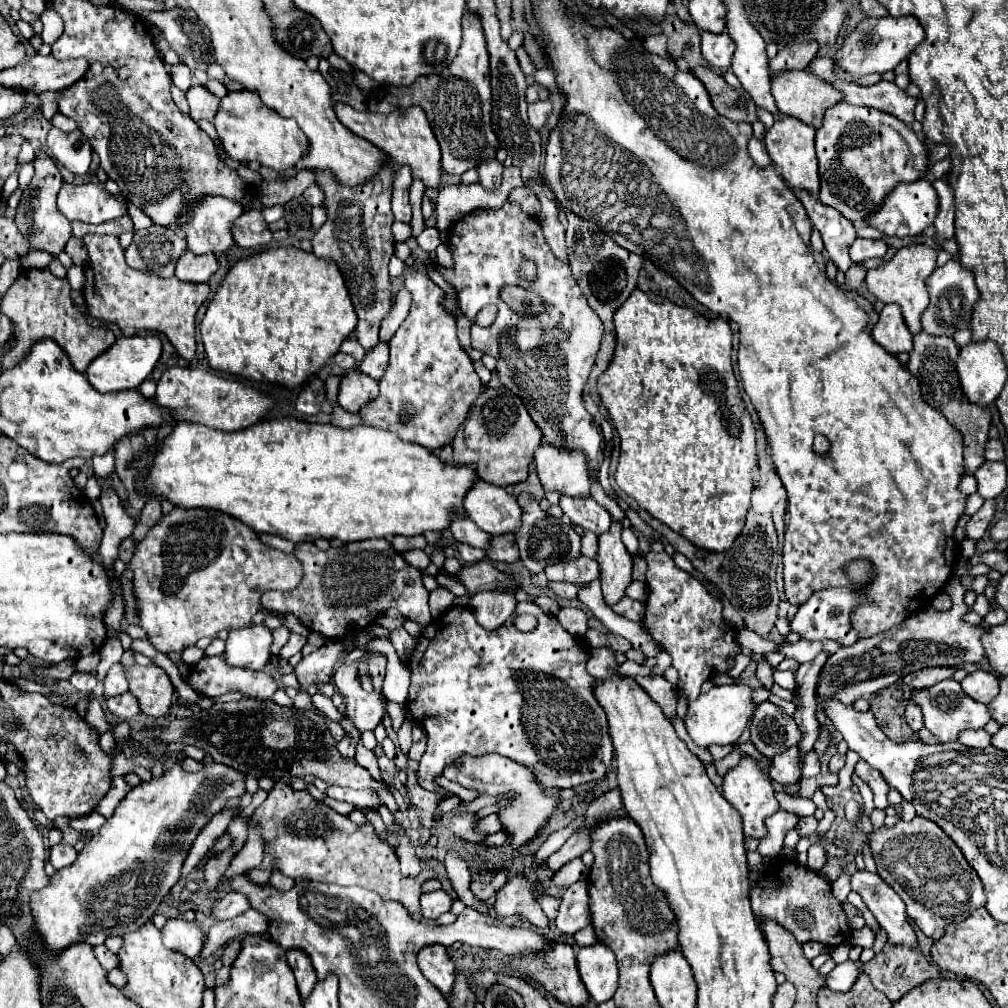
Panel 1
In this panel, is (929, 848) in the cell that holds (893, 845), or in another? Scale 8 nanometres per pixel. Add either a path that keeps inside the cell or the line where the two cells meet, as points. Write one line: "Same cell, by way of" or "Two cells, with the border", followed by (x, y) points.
Same cell, by way of (911, 843)

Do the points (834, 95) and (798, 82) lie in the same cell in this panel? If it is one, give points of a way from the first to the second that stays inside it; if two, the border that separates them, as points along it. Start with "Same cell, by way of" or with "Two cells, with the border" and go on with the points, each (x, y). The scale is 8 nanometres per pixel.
Same cell, by way of (816, 86)

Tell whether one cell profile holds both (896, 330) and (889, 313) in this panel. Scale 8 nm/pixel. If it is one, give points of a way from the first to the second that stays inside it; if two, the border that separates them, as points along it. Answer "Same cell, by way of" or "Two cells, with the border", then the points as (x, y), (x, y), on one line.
Same cell, by way of (894, 320)

